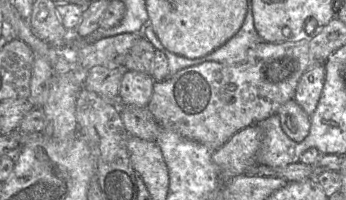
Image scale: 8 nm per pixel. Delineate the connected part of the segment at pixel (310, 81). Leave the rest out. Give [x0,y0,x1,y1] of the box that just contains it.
[293,64,325,116]

